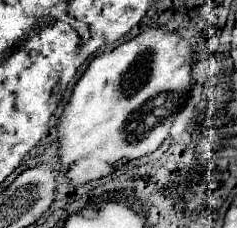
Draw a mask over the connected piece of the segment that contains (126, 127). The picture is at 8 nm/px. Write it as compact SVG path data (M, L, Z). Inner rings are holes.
M151 27L131 41L119 45L113 51L97 55L87 71L77 81L71 99L67 101L61 121L57 123L57 143L59 143L59 165L73 187L85 185L89 181L111 175L115 169L123 167L127 161L153 153L169 135L177 113L185 107L191 87L191 47L185 39L171 31Z

